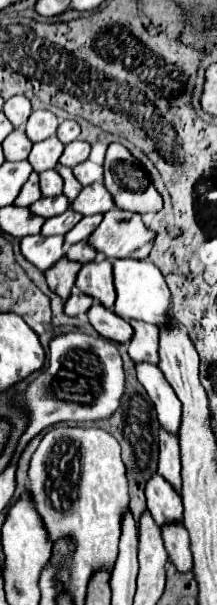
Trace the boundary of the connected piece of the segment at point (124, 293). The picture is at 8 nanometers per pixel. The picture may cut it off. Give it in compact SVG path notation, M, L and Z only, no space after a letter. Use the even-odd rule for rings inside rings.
M116 259L112 261L112 271L114 271L114 287L116 287L114 311L118 317L140 319L154 325L164 325L170 321L170 313L168 313L170 291L156 265L152 265L146 259Z

